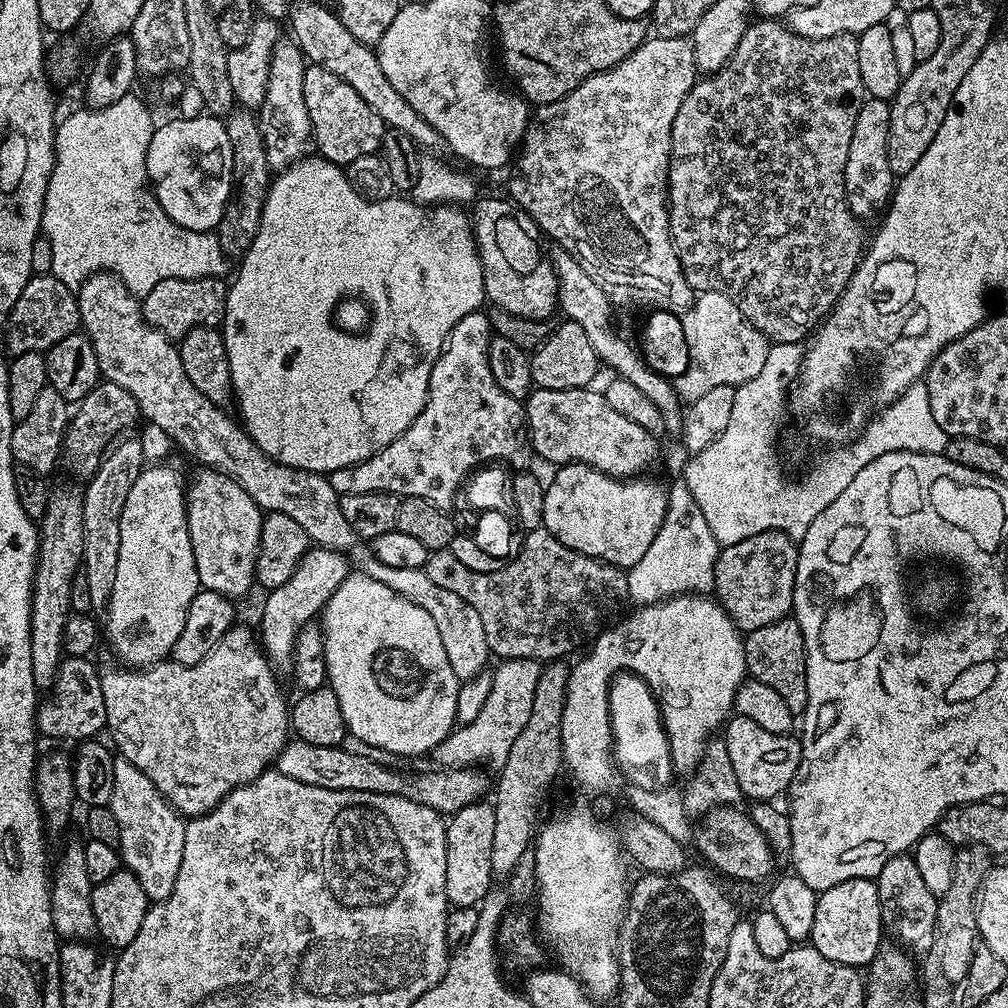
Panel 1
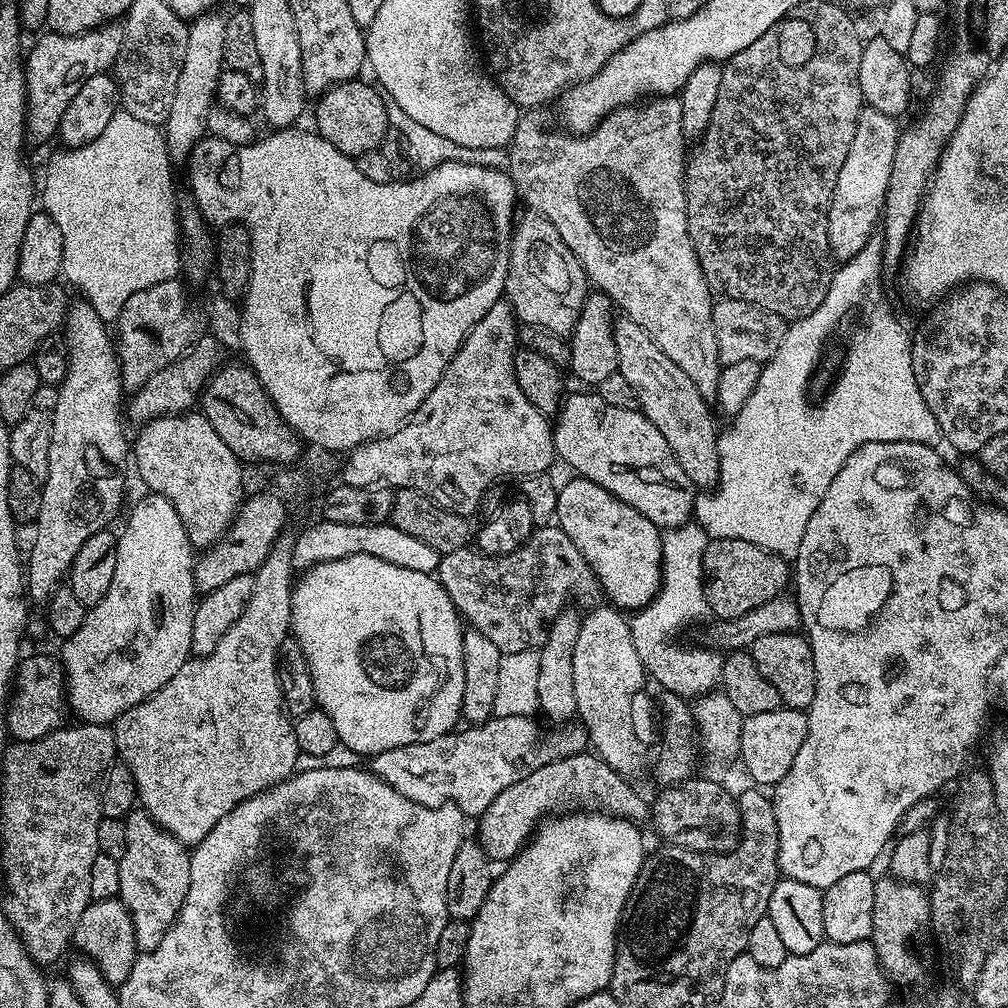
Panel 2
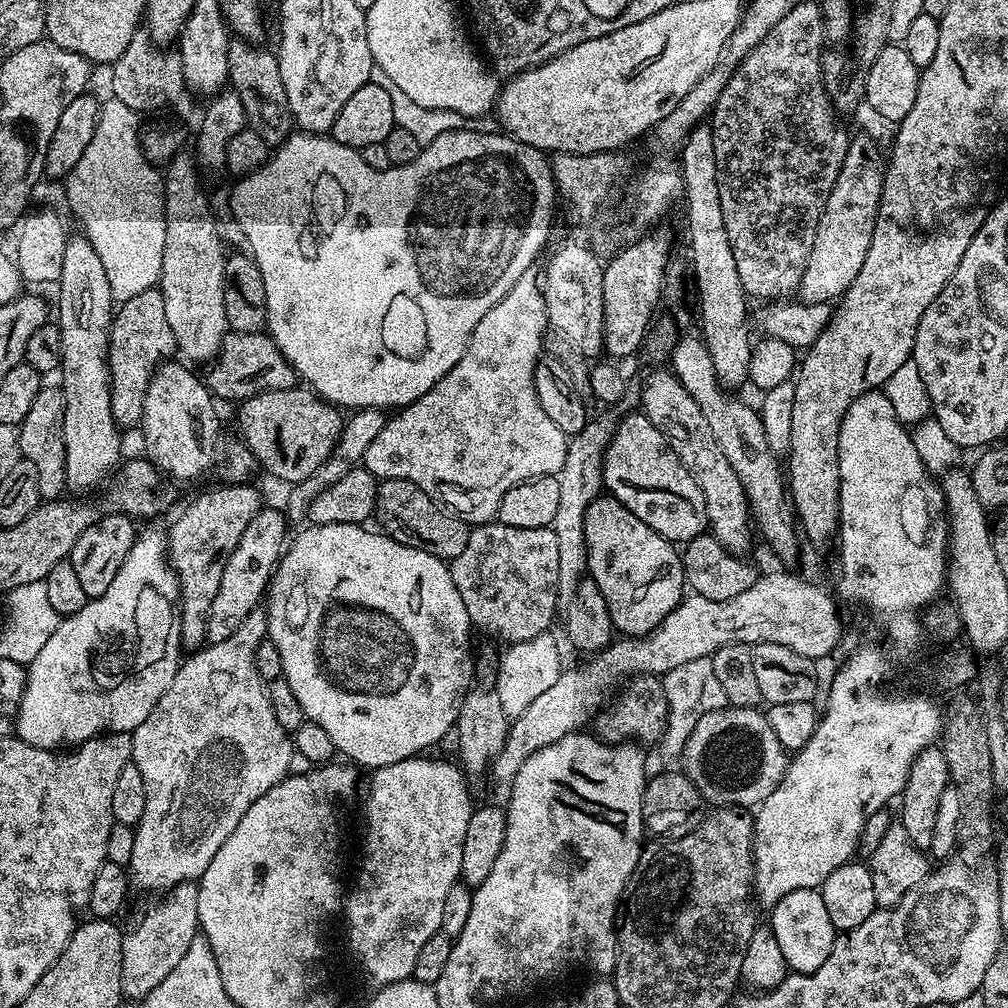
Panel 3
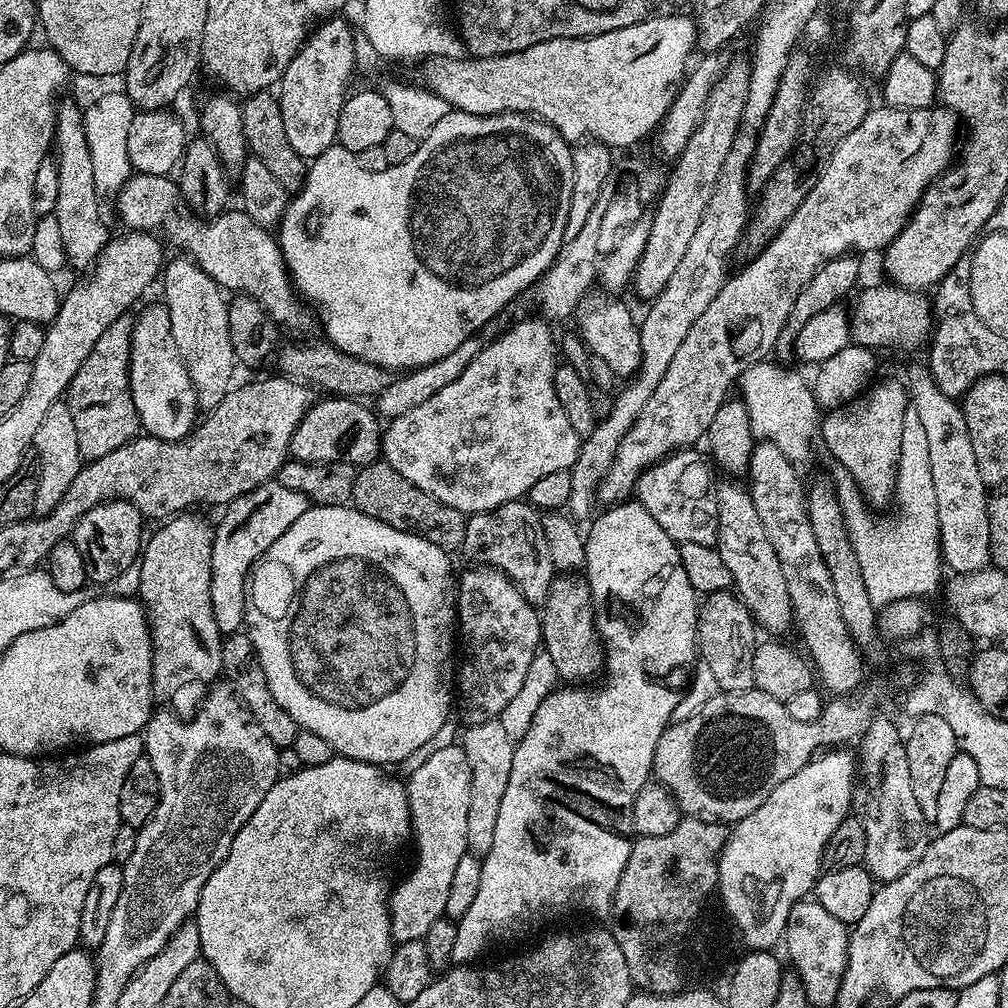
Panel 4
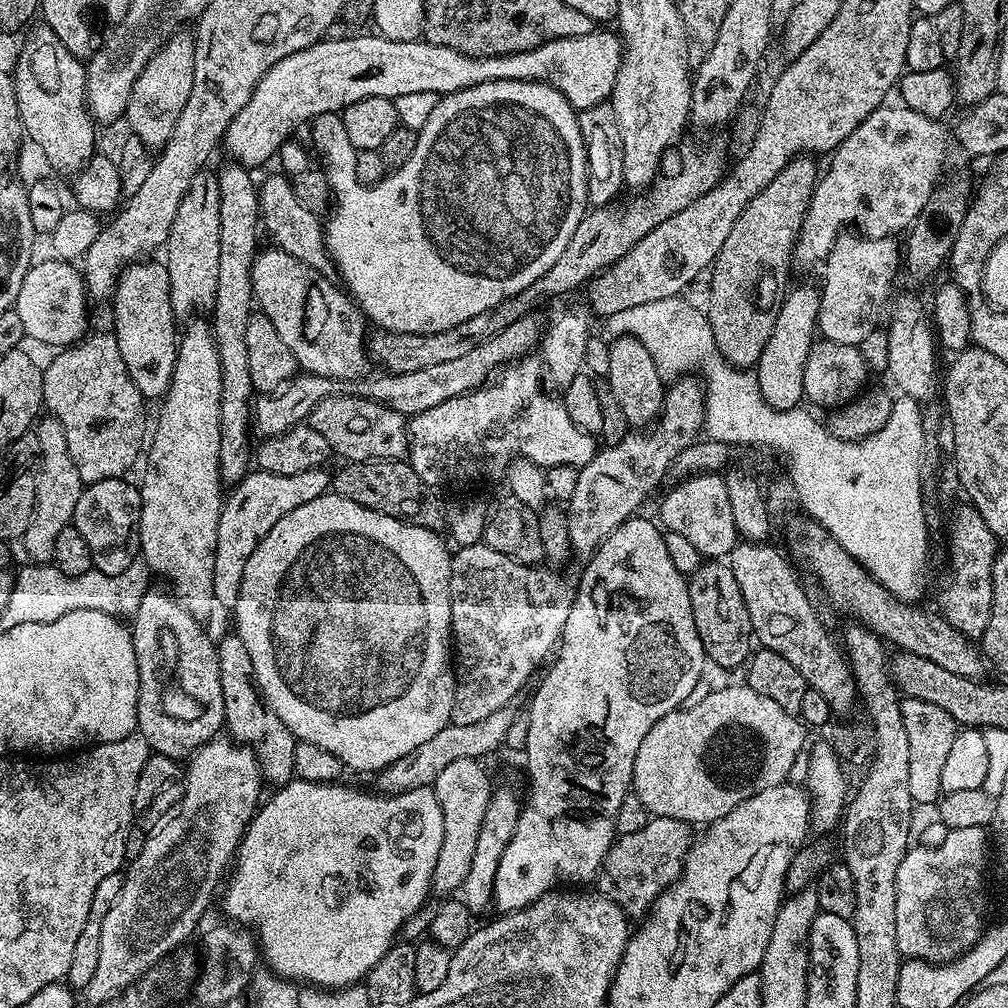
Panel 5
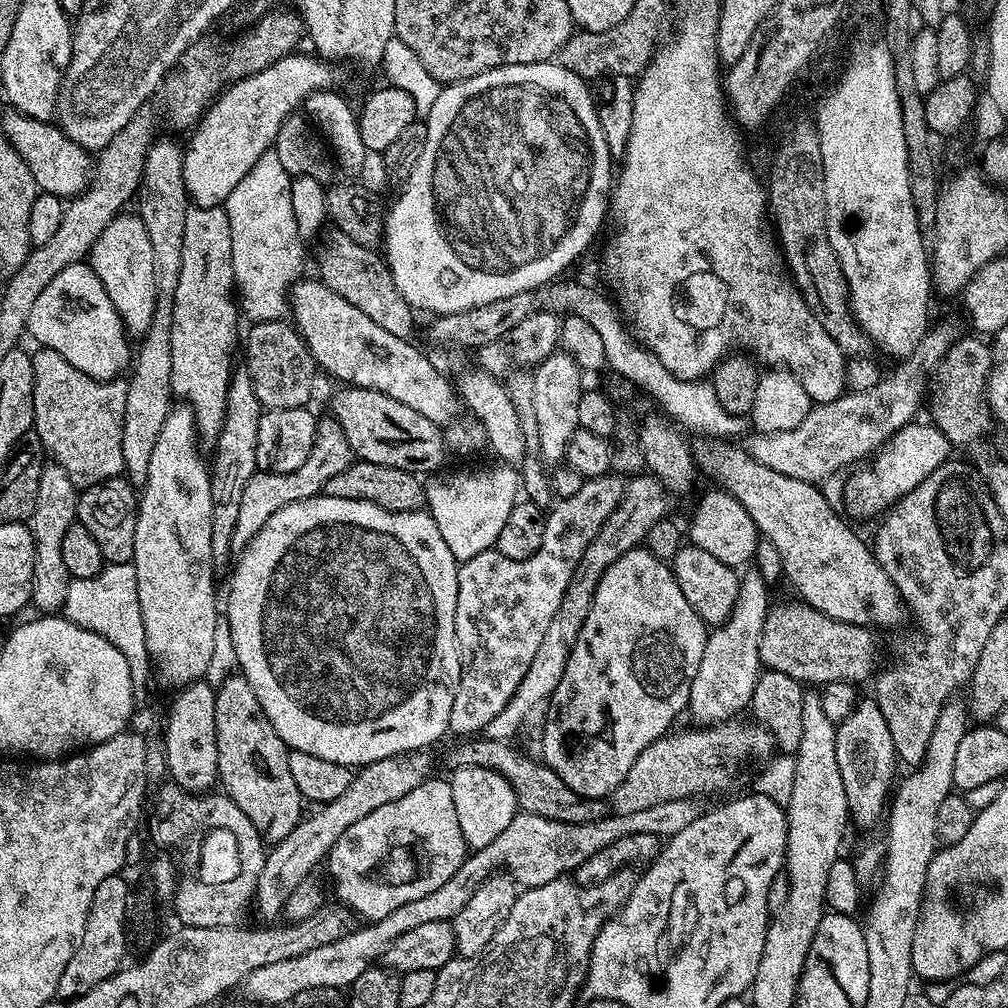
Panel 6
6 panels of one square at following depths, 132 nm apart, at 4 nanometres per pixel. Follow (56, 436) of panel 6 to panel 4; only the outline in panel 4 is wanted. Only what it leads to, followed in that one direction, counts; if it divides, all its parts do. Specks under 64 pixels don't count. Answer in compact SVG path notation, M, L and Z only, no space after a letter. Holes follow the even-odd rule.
M128 314L111 323L110 328L94 343L89 357L82 362L81 369L74 374L67 388L66 402L78 429L80 454L88 460L97 460L118 450L118 446L126 446L126 442L136 439L141 431L128 381L133 325L133 317Z

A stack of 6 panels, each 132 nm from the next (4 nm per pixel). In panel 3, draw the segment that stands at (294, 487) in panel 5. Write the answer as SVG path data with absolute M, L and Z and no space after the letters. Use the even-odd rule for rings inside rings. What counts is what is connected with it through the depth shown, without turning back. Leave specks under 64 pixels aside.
M261 506L250 518L250 524L238 538L238 546L234 546L234 552L226 562L222 570L222 582L218 582L218 594L214 594L214 602L210 602L210 614L208 615L208 644L226 642L238 626L246 620L246 614L257 611L256 604L265 597L268 590L268 581L272 578L277 564L280 563L284 540L284 524L286 516L283 511L276 508Z

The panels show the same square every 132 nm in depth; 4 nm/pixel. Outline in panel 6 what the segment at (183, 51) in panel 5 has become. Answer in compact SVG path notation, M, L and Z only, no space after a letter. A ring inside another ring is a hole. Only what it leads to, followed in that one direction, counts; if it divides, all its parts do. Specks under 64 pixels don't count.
M157 139L151 146L148 147L148 153L144 155L144 169L142 170L142 178L140 179L140 190L138 193L138 201L140 200L140 209L138 215L142 226L146 226L146 234L150 234L150 247L154 254L154 282L156 283L156 305L154 306L154 318L150 322L147 332L144 333L142 339L139 341L138 347L134 352L134 359L130 364L130 373L127 377L128 389L126 390L126 414L122 422L122 458L124 459L123 475L126 477L129 484L133 486L142 486L148 477L150 470L150 454L154 451L154 442L158 442L158 433L162 431L162 422L166 422L168 412L174 406L174 397L172 395L172 379L170 378L171 359L170 359L170 330L172 329L172 319L174 318L174 290L178 290L178 273L182 270L182 237L186 231L186 214L190 207L188 199L188 191L186 190L186 182L182 174L182 166L184 165L184 153L181 145L176 145L172 140Z

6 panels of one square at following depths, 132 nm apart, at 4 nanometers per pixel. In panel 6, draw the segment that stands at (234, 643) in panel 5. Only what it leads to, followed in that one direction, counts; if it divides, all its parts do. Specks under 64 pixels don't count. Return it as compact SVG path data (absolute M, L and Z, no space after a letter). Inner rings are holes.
M242 674L235 675L216 688L214 726L218 734L218 784L250 818L263 839L275 842L286 838L300 823L306 801L290 774L288 745L278 738L248 679Z

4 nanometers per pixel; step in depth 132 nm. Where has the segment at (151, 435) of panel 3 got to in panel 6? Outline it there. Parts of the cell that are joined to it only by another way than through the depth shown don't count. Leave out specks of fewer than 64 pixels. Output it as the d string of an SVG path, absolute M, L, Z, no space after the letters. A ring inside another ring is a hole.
M118 214L102 230L98 242L94 242L90 263L94 274L102 282L114 310L118 310L124 322L124 331L129 337L140 338L147 332L154 318L156 305L156 283L154 282L154 254L150 247L150 234L142 226L139 215Z

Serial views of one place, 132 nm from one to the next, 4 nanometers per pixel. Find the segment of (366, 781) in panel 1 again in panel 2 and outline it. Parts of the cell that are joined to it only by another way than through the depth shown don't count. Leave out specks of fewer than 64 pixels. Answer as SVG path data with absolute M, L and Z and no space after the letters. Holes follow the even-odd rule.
M519 714L509 716L493 715L483 724L473 724L461 727L442 734L438 738L430 738L430 742L418 742L410 746L394 746L394 750L382 750L377 756L371 757L370 771L382 782L386 782L398 794L410 798L410 802L418 802L422 806L436 808L442 803L453 804L463 810L465 817L478 818L506 790L506 786L514 786L525 774L542 764L548 764L552 760L561 760L564 756L572 756L581 751L586 744L586 735L583 727L568 729L564 726L561 732L552 732L540 748L536 743L540 740L540 728L530 718L531 715Z

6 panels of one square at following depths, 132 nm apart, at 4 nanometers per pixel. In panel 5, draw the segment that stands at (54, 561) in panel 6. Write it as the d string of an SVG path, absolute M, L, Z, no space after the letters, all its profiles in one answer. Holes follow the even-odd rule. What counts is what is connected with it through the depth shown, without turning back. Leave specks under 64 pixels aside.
M44 414L37 419L34 425L34 436L36 432L36 445L34 445L35 451L38 453L38 463L40 466L40 473L36 479L36 501L34 502L34 514L30 514L30 526L26 526L26 534L22 537L22 545L24 544L24 552L29 556L31 563L36 566L44 566L49 562L54 561L54 545L58 542L58 533L63 530L63 528L69 527L72 523L72 515L74 514L74 506L78 506L78 498L80 497L80 492L86 485L78 478L78 466L74 466L74 458L70 458L70 450L66 446L66 430L62 426L62 422L58 422L58 418Z

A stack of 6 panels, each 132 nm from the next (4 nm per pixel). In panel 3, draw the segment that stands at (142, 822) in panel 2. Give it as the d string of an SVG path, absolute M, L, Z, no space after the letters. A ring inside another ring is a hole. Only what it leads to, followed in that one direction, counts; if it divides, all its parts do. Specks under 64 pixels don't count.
M195 883L179 884L167 894L161 895L153 908L144 912L144 917L124 932L122 942L122 990L130 1001L143 1001L154 986L166 982L166 974L178 966L190 942L198 935L198 888Z

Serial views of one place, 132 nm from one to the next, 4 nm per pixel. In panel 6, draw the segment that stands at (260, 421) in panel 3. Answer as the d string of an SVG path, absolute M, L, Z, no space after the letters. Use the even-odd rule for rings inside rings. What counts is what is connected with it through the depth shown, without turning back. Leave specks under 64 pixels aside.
M344 386L339 390L341 392L332 400L330 416L338 422L342 434L346 434L346 442L350 442L356 460L394 466L417 474L432 474L441 467L439 464L446 457L441 425L373 388Z

